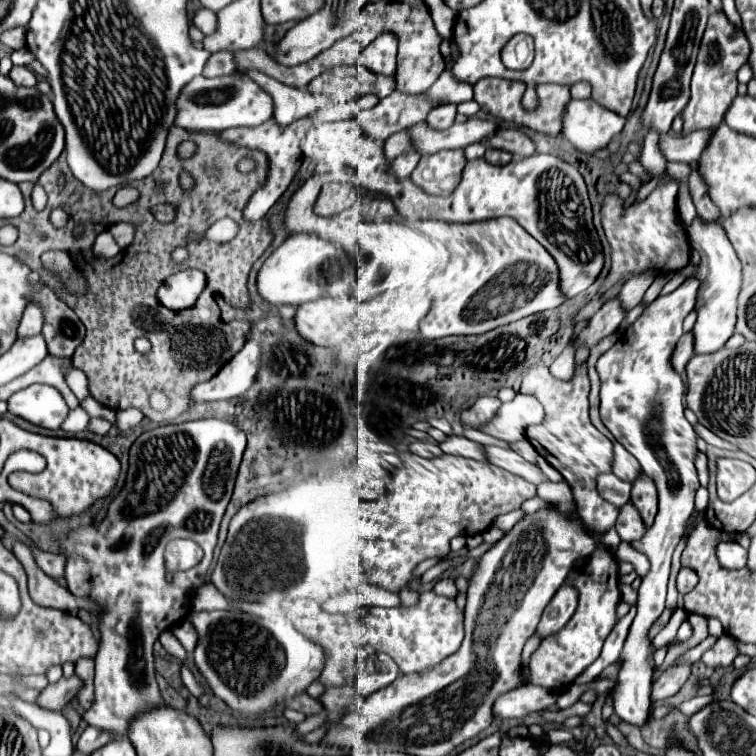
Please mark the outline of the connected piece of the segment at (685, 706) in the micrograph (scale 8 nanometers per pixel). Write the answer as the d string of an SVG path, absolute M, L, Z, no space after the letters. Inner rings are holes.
M713 694L704 695L704 696L696 696L688 701L681 703L678 708L682 713L687 716L691 716L694 713L698 712L708 704L714 701Z

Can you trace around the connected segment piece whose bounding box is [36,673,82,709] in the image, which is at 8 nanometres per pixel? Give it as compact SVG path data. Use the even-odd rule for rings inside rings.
M74 673L72 677L62 677L60 681L48 685L40 693L36 703L46 709L62 709L66 703L70 703L78 695L80 689L82 689L82 679Z

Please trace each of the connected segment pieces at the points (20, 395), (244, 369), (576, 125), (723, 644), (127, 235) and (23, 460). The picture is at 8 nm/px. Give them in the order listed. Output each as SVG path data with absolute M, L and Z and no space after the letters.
M30 385L8 399L8 411L44 429L60 429L68 417L68 405L58 389Z
M250 337L244 349L238 351L232 357L232 361L228 361L224 369L220 369L216 377L192 389L194 401L204 403L204 401L222 401L240 397L240 393L246 393L252 387L252 383L256 383L260 359L262 359L260 341Z
M572 99L566 107L562 135L578 151L594 155L604 149L616 133L624 129L624 117L600 107L592 99Z
M722 635L712 649L708 649L702 655L702 663L708 667L730 667L734 657L738 655L734 639L728 635Z
M116 223L116 225L112 225L112 233L114 233L114 239L118 241L120 247L128 247L132 243L132 237L136 235L136 225Z
M16 451L8 457L6 461L6 469L8 469L8 475L12 471L28 471L28 473L40 473L44 469L46 461L44 457L40 457L38 453L32 453L32 451Z

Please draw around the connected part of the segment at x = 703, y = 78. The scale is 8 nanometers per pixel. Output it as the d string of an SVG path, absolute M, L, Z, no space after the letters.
M714 11L708 17L708 25L704 31L704 37L700 41L700 51L696 59L696 67L692 73L692 87L690 87L690 101L686 109L682 111L684 119L684 133L692 133L696 129L704 127L716 127L722 123L724 113L728 111L728 105L732 105L736 97L736 73L738 69L748 61L750 55L750 43L742 29L736 29L724 15L724 11Z

